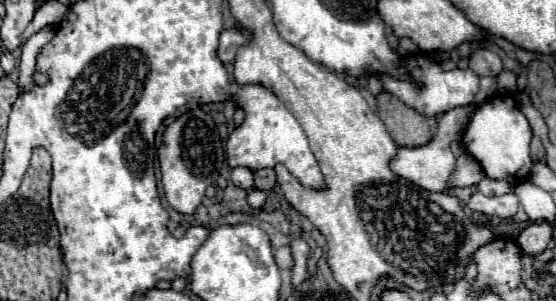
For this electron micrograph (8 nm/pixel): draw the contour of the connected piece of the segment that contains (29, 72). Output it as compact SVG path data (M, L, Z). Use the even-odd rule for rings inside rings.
M44 27L38 33L34 33L24 45L22 45L22 57L20 57L20 79L18 79L18 87L22 91L30 91L34 87L32 75L34 75L34 63L36 63L36 55L38 51L54 37L54 27Z

